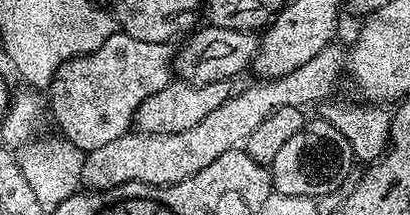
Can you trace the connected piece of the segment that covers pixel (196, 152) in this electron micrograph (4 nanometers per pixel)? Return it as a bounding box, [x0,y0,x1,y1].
[81,43,344,191]

